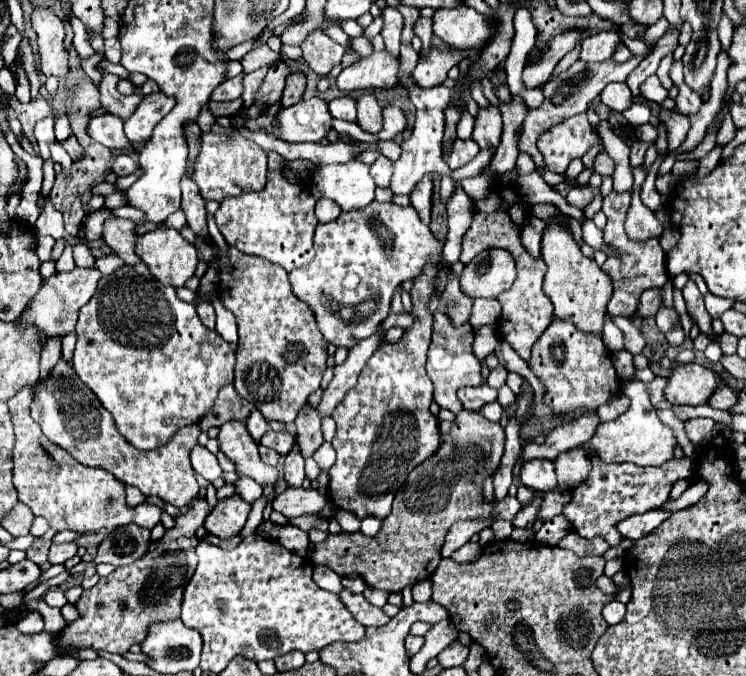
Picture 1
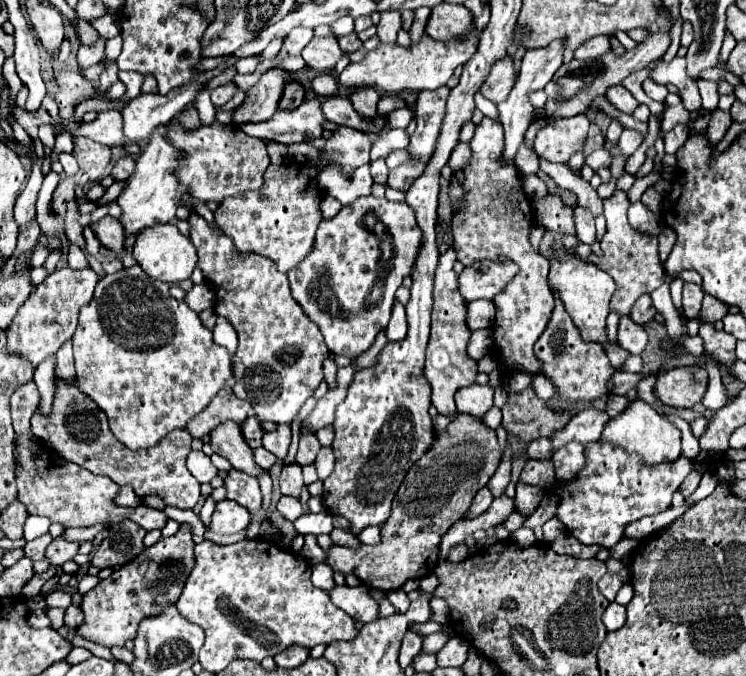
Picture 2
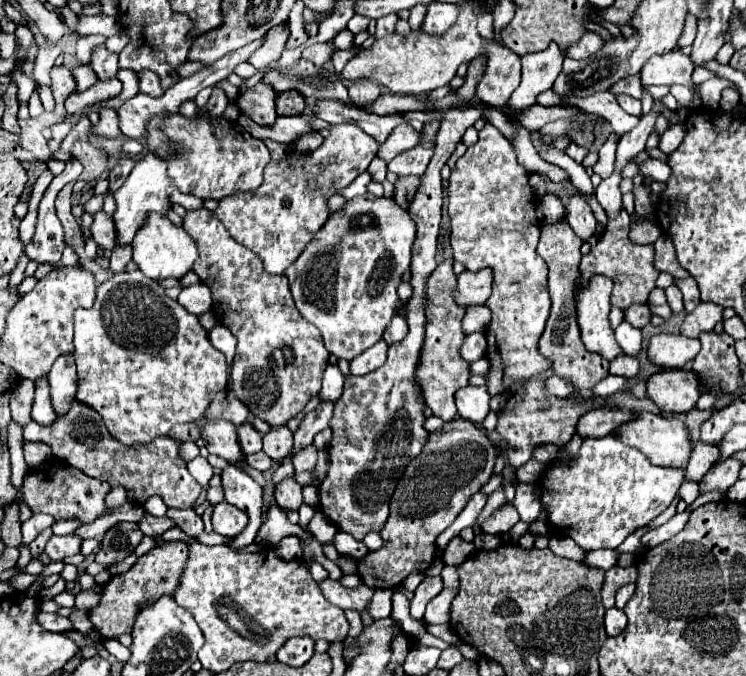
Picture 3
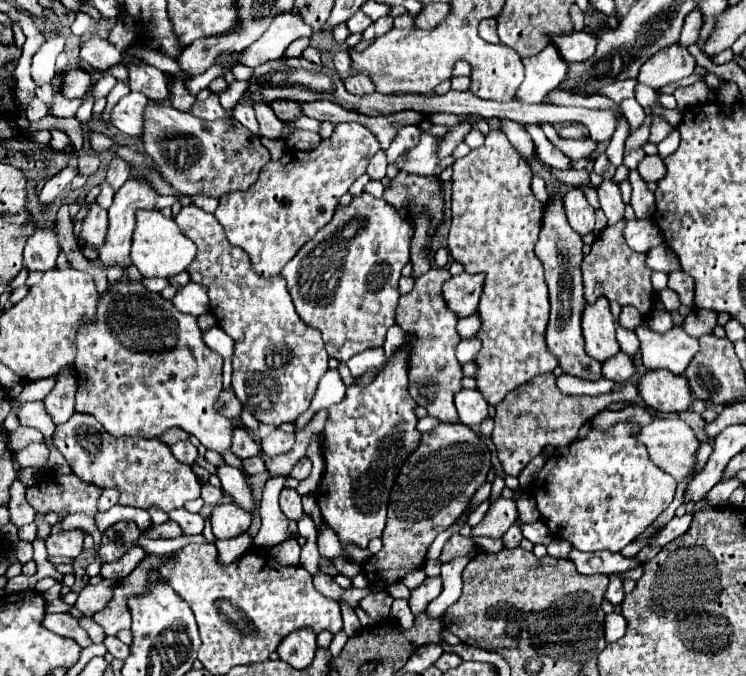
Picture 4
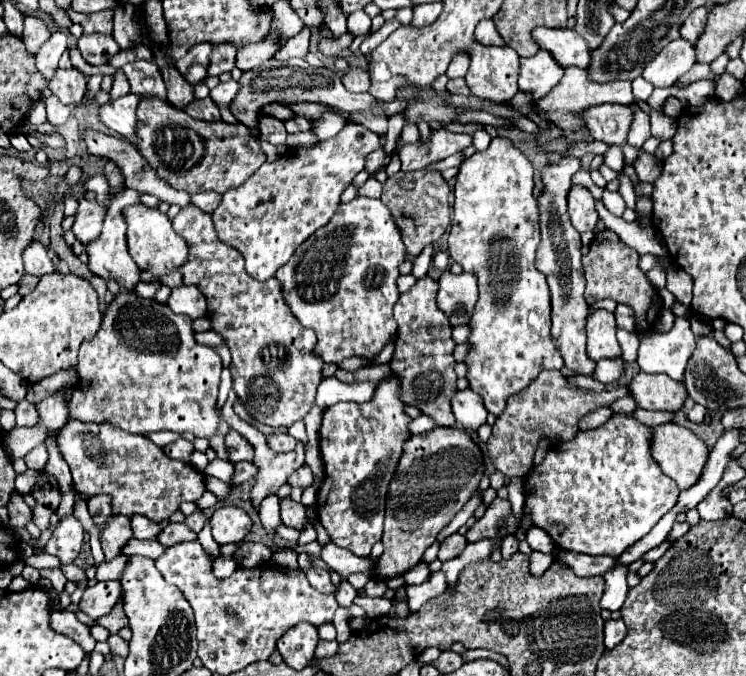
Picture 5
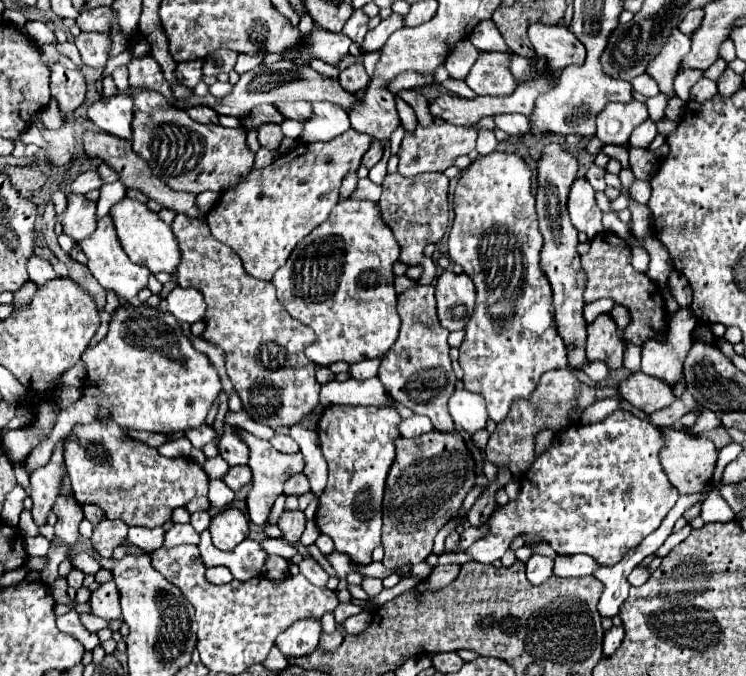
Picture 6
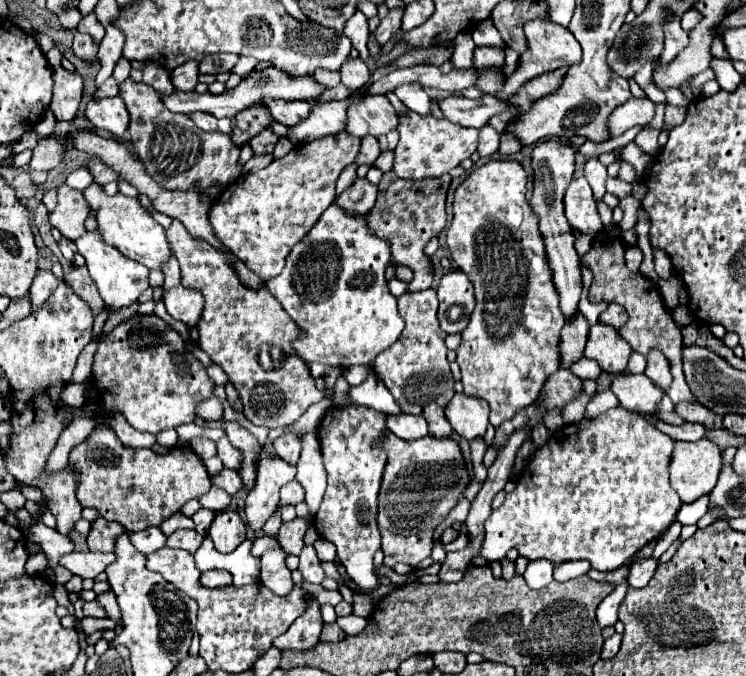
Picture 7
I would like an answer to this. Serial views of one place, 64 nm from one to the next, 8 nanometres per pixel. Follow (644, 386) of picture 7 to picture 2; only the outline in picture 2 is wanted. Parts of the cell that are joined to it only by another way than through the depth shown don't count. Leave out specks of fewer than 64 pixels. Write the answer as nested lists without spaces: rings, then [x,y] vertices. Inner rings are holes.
[[[682,366],[656,376],[654,394],[670,408],[698,408],[708,386],[708,372],[700,366]]]

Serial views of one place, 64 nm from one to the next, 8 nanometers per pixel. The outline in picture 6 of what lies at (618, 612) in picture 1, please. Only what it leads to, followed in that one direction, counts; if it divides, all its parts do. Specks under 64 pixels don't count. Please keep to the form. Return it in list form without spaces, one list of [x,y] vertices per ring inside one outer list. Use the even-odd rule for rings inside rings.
[[[614,626],[612,630],[608,630],[604,636],[604,656],[612,656],[616,652],[616,648],[620,646],[622,638],[624,638],[622,626]]]

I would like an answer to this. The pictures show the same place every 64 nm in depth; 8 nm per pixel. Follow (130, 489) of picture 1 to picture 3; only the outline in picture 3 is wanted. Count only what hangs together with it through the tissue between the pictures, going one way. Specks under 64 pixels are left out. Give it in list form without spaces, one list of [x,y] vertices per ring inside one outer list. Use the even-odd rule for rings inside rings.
[[[116,486],[106,494],[106,506],[108,508],[116,508],[116,506],[122,506],[126,502],[128,502],[128,494],[122,486]]]

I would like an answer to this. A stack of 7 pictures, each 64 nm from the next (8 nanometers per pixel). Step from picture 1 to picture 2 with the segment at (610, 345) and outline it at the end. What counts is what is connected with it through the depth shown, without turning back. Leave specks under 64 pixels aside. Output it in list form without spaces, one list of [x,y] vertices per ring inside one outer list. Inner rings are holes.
[[[611,311],[606,319],[607,340],[611,344],[617,343],[617,332],[620,318],[620,314]]]

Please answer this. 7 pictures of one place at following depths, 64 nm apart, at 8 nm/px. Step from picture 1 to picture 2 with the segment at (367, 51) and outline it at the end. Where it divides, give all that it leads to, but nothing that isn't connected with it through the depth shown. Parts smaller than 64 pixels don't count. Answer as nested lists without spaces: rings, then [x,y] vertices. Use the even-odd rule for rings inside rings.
[[[350,32],[350,34],[344,34],[344,36],[338,36],[338,46],[342,48],[342,52],[356,52],[360,46],[362,46],[362,42],[358,40],[358,36],[354,34],[354,32]]]

